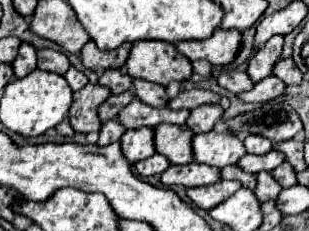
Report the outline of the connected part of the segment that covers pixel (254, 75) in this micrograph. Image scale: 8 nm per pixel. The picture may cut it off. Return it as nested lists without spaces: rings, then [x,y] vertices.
[[[273,36],[263,48],[259,48],[255,52],[255,56],[249,60],[249,68],[247,74],[251,76],[253,82],[261,82],[263,78],[273,74],[273,66],[277,64],[277,60],[281,58],[281,50],[283,50],[283,40],[285,36]]]

